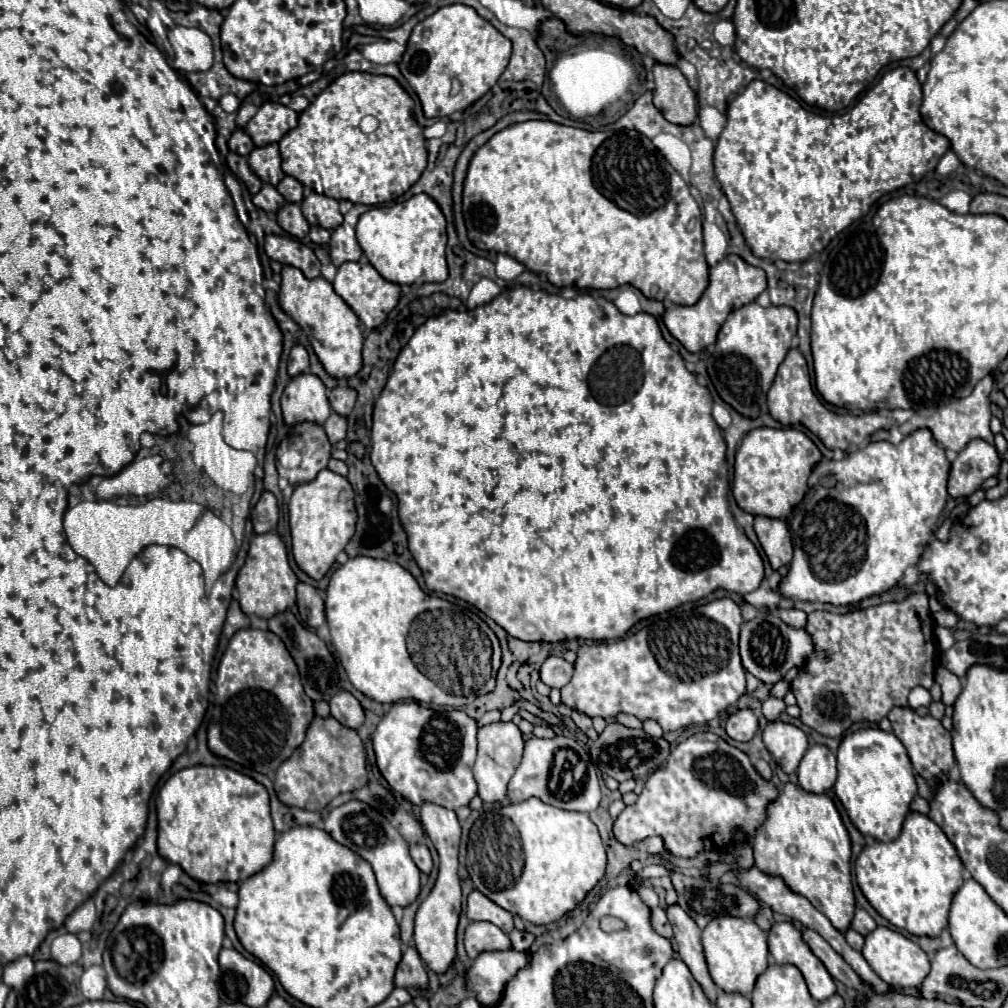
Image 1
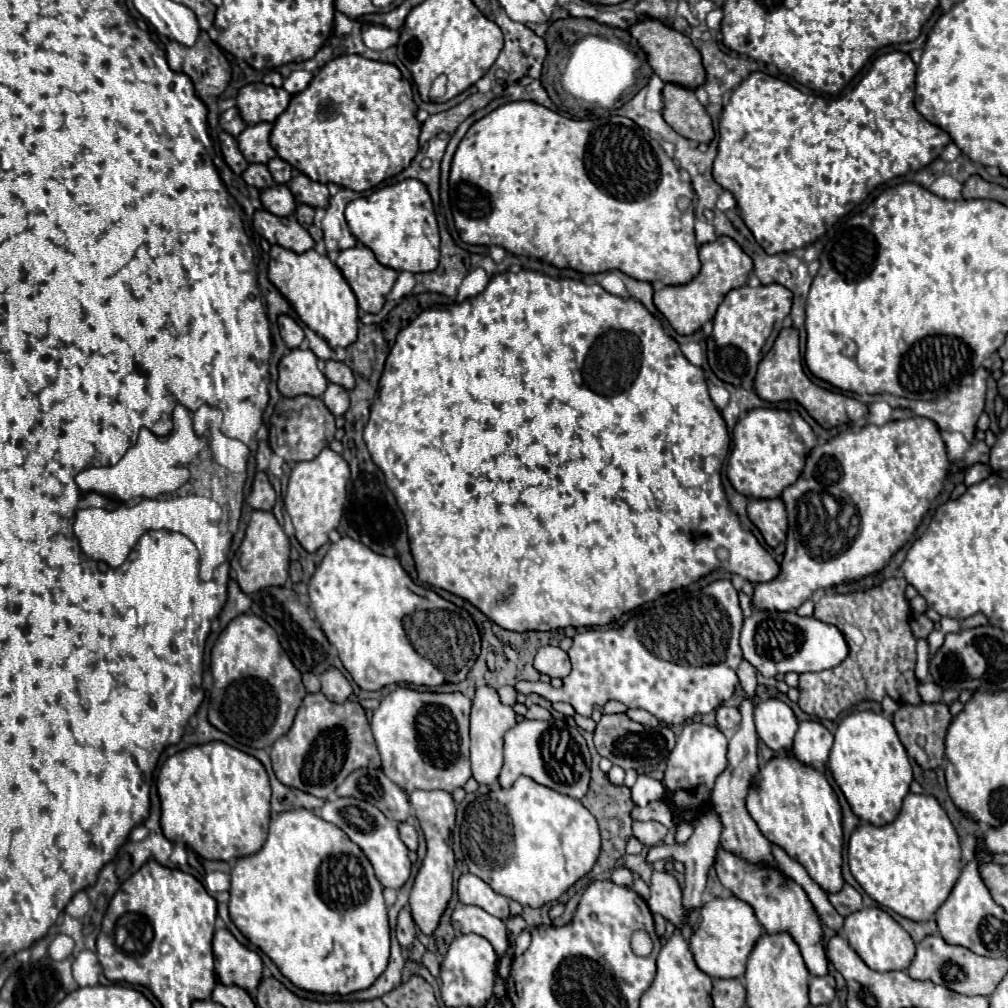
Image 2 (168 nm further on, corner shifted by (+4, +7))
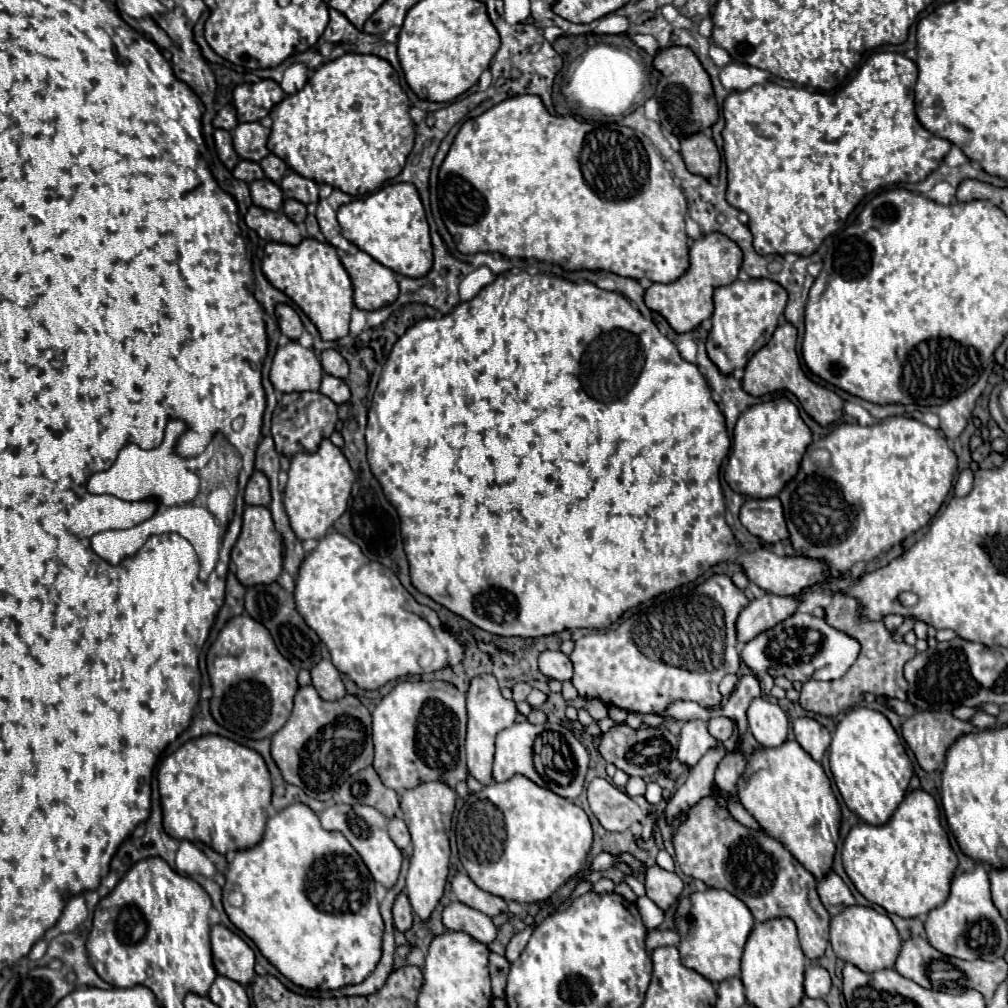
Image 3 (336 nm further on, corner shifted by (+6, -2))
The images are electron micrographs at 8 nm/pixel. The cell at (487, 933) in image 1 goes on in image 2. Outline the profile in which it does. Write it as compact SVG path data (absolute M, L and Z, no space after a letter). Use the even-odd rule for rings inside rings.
M458 904L452 912L452 928L456 934L480 934L484 936L496 950L497 961L493 969L494 986L493 991L497 998L506 996L505 982L498 976L497 970L500 960L510 948L512 942L508 938L506 926L500 918L488 914L480 906L470 906L470 904Z

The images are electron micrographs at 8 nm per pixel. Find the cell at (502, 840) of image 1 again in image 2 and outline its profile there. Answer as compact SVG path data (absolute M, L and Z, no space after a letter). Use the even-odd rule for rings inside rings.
M520 776L512 788L498 788L478 794L466 808L460 826L462 846L466 848L466 864L472 874L480 876L494 892L508 896L522 906L540 908L560 898L578 878L588 874L600 852L600 832L596 818L576 798L564 796L552 788L536 784L528 776Z

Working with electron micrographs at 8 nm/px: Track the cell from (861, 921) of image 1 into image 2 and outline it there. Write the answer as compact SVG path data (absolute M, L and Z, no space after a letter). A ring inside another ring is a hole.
M844 882L840 892L828 894L828 900L838 910L840 916L848 916L848 914L852 914L852 912L862 908L862 896L850 884L846 884L846 882Z

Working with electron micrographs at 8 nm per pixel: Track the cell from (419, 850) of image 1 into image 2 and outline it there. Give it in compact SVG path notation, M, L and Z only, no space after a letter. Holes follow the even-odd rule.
M400 822L400 824L398 824L398 832L400 832L402 842L404 842L410 850L416 850L416 846L418 846L418 834L416 834L414 826L408 824L408 822Z

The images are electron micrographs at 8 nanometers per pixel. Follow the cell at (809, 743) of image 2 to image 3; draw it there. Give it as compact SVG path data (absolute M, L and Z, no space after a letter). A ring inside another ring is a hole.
M800 717L794 721L792 725L796 741L800 743L800 747L814 759L814 761L822 761L826 749L830 747L830 733L826 727L822 727L818 721L810 719L810 717Z

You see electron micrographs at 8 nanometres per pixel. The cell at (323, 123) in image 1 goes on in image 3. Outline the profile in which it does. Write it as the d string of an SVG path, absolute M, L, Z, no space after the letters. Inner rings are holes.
M346 53L340 59L318 67L302 91L288 95L270 111L272 133L268 149L284 159L298 175L312 179L318 185L328 183L352 197L366 195L400 175L404 169L406 157L414 147L414 121L408 111L408 95L400 87L398 75L388 61L374 55Z

